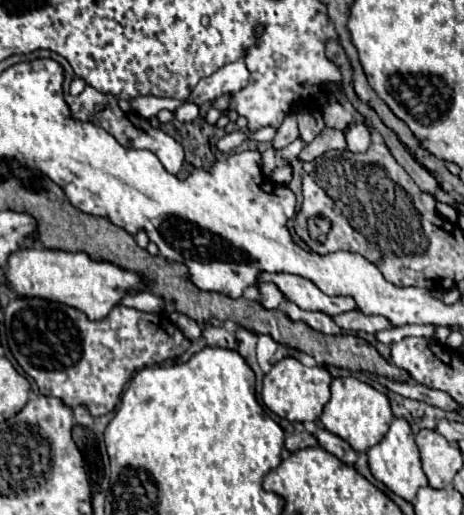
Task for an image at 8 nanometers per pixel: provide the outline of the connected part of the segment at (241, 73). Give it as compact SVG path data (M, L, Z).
M245 59L229 63L225 67L221 67L219 71L215 71L213 75L201 79L197 83L197 87L191 91L189 101L195 105L205 105L205 103L213 103L215 99L227 95L227 93L237 93L247 85L249 79L249 71L245 65Z

